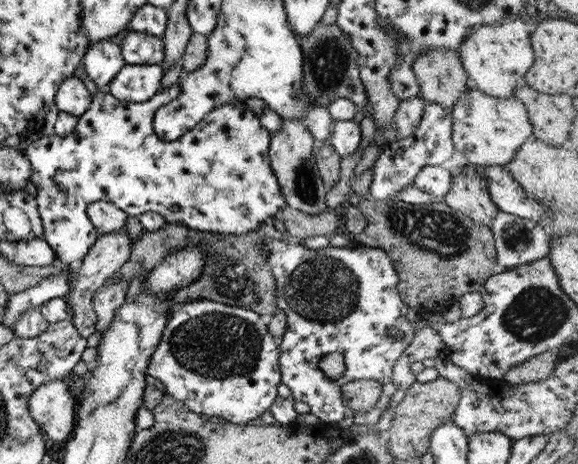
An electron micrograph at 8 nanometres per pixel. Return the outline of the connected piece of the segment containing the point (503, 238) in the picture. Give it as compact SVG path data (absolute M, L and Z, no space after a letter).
M499 210L489 228L499 269L517 267L550 253L551 240L538 222Z

